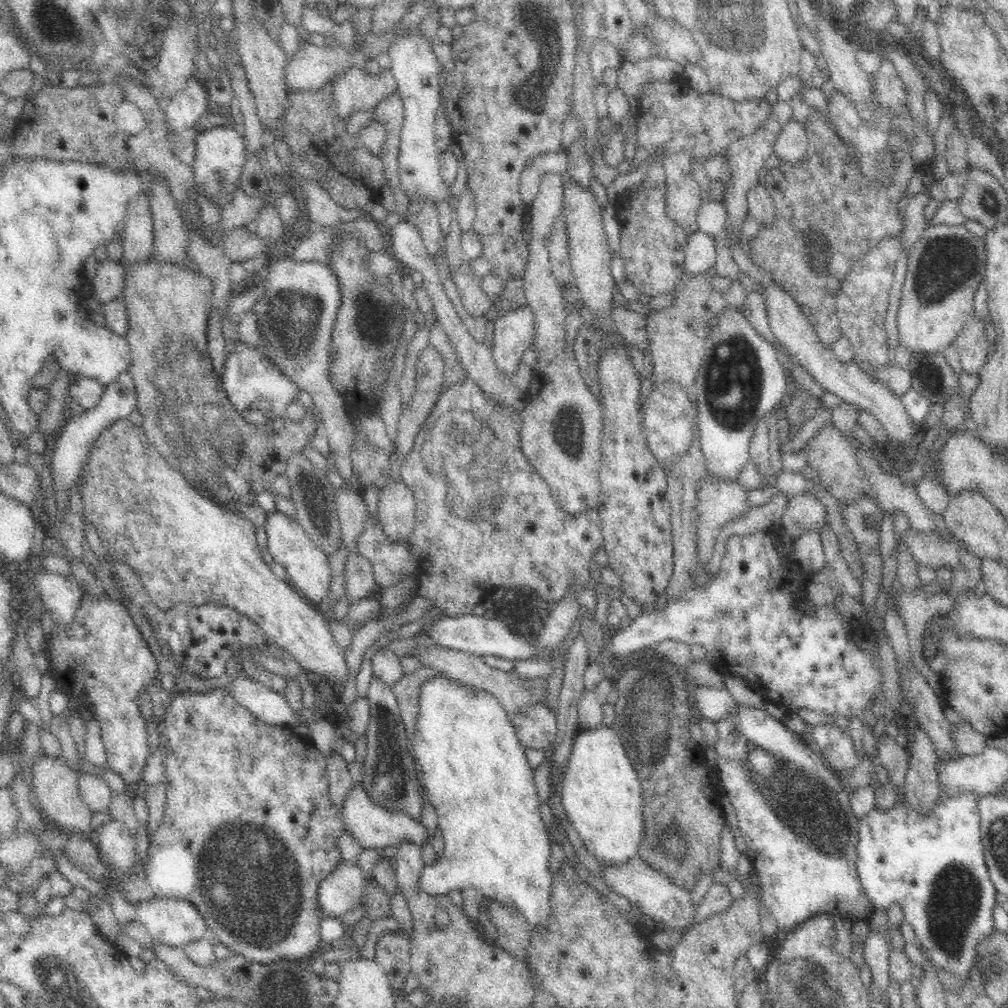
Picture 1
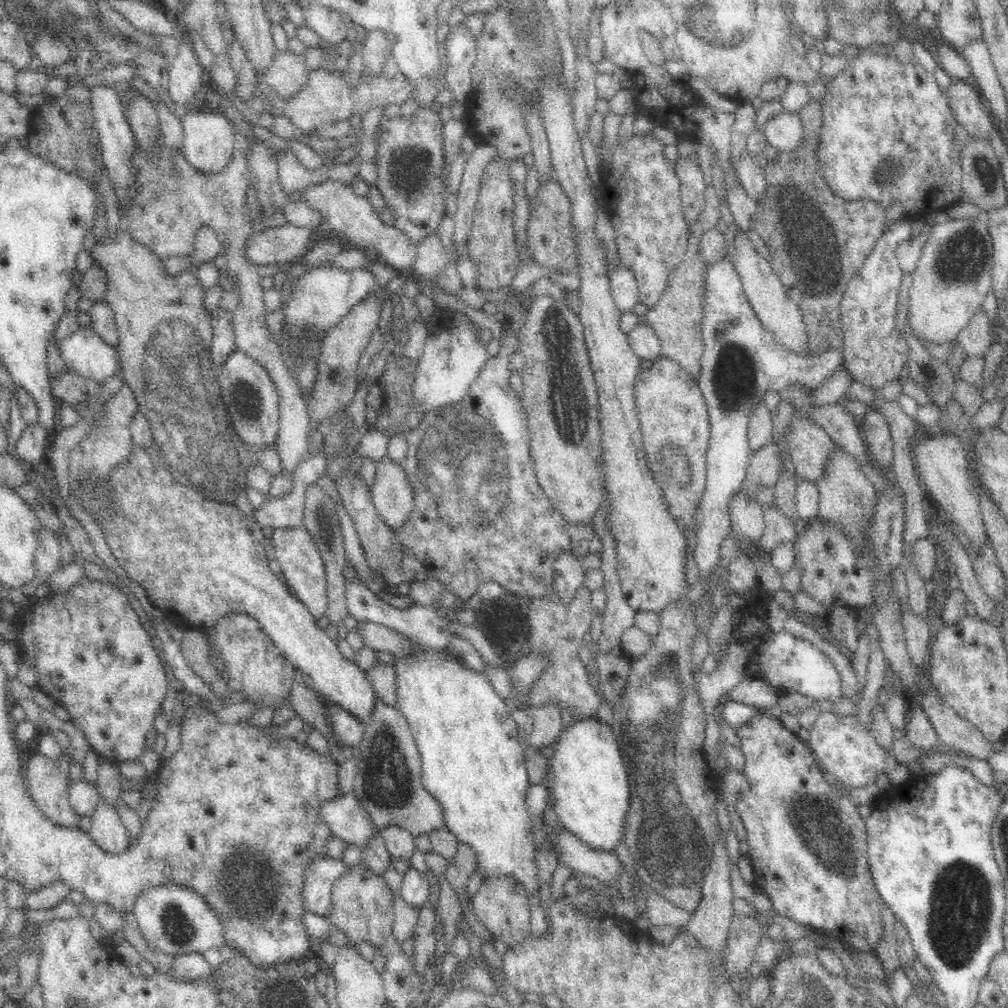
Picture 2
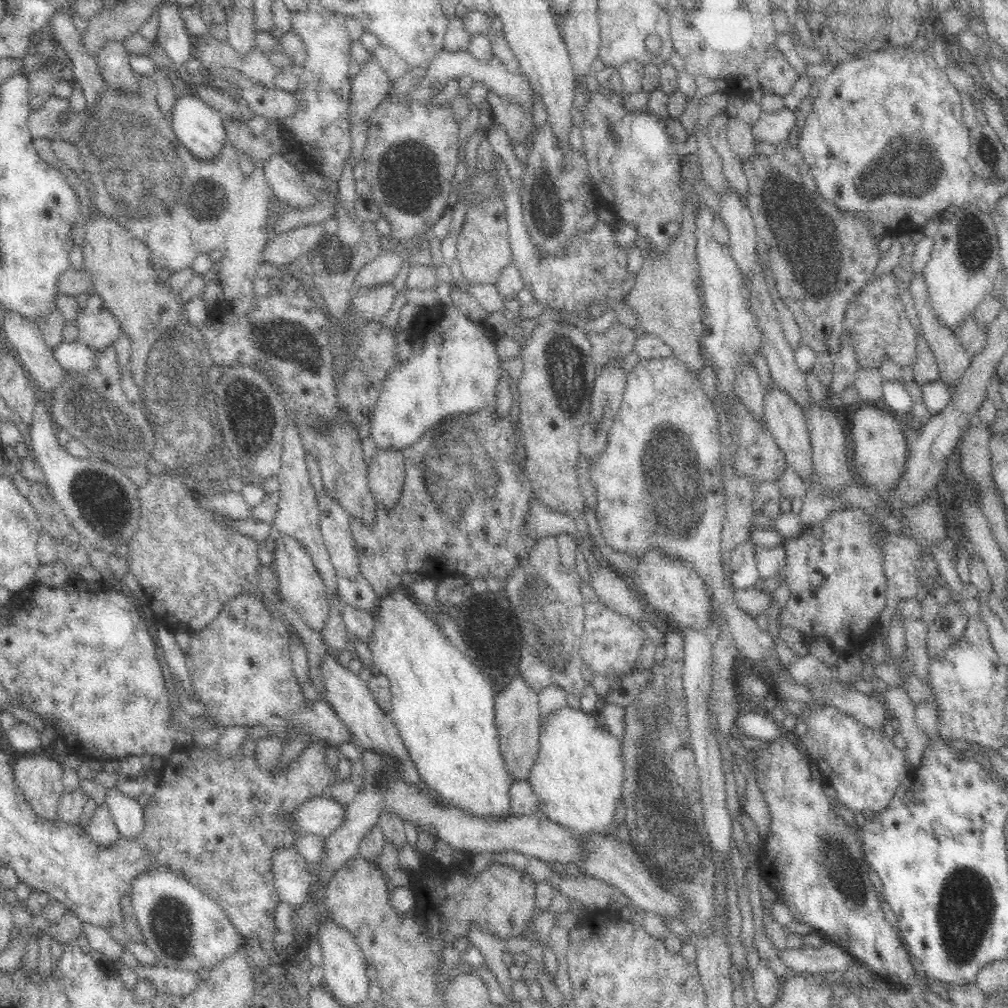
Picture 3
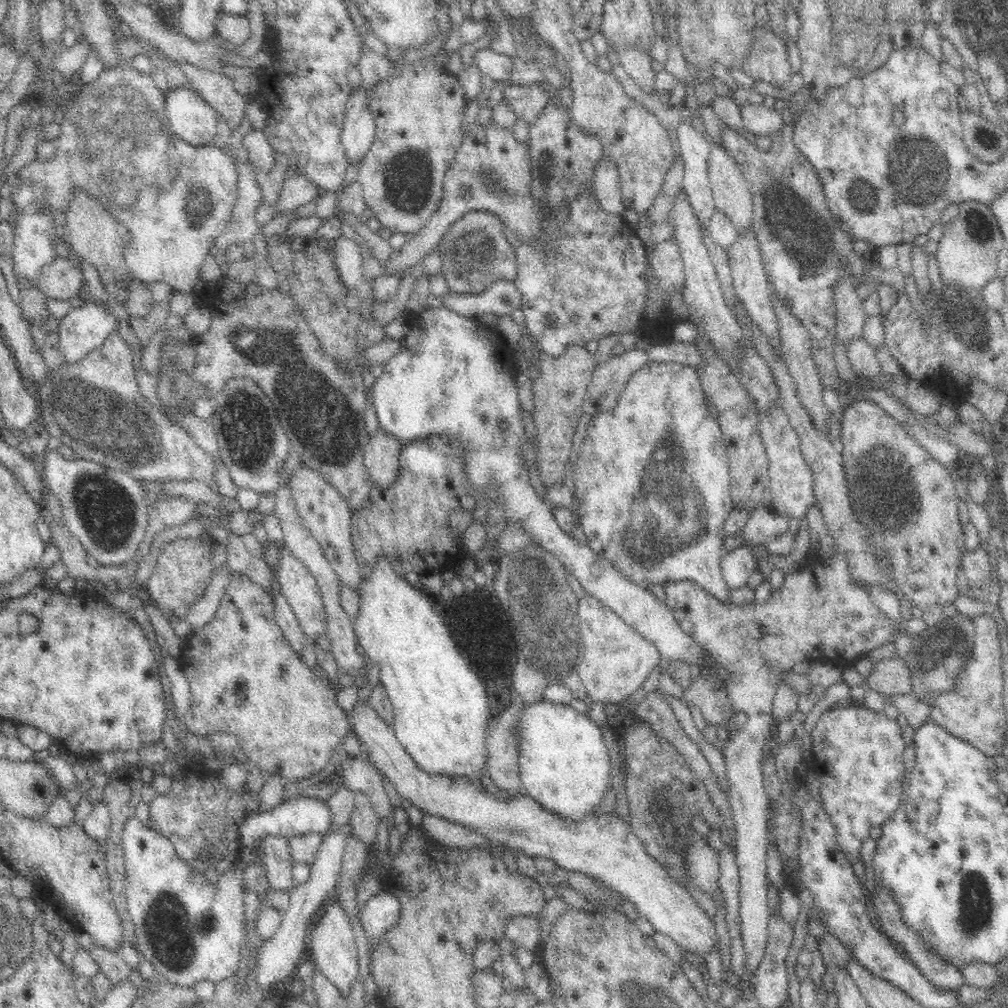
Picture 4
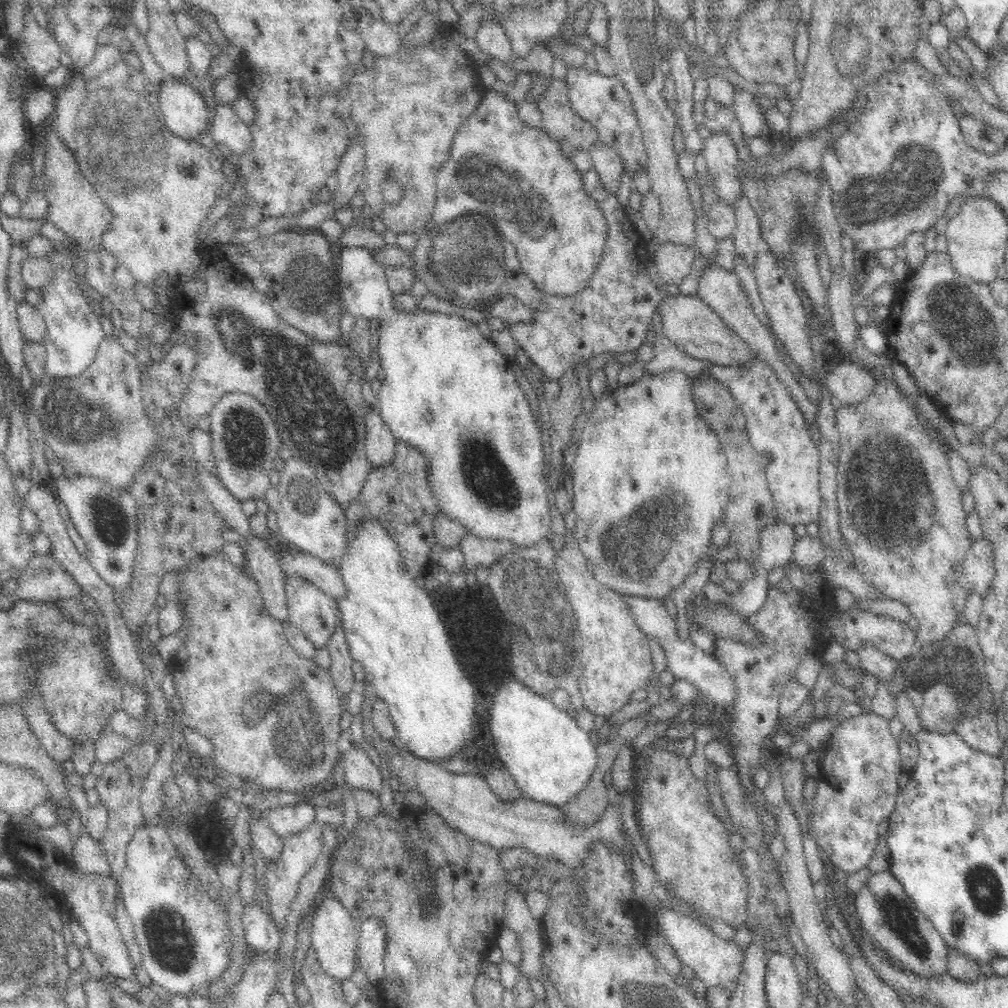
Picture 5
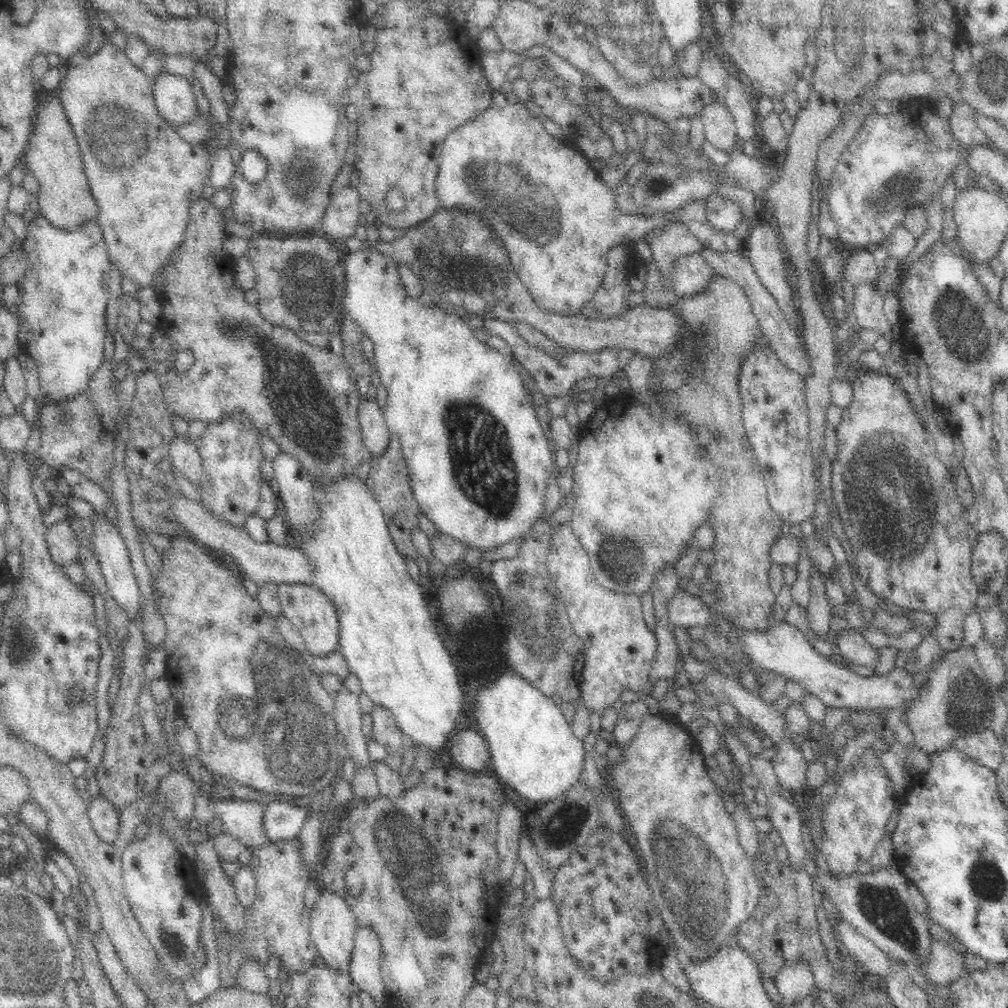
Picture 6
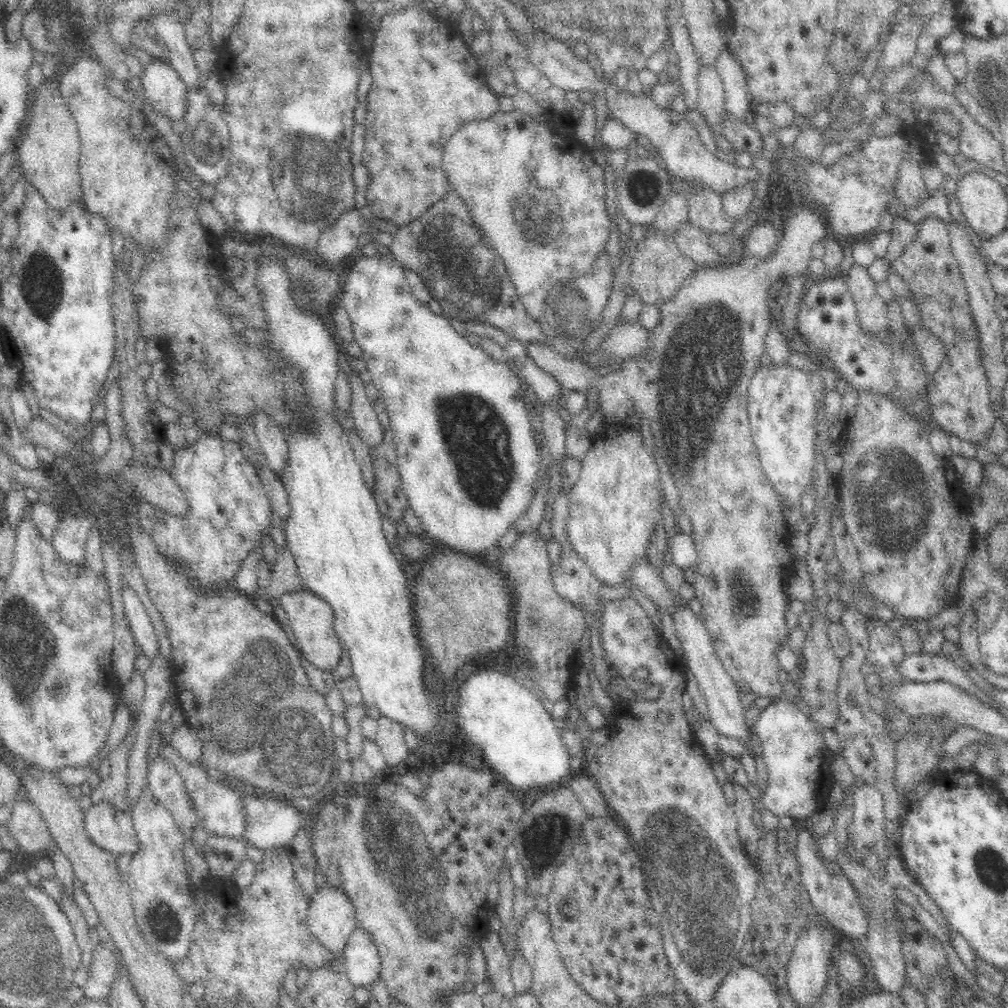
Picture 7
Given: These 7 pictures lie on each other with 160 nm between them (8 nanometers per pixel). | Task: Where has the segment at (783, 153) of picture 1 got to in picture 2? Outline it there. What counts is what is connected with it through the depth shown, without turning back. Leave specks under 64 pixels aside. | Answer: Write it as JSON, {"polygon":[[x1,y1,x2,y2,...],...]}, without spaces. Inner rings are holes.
{"polygon":[[783,109,780,115,769,119,763,127,767,144,778,151,794,150,801,144,803,127,798,113]]}

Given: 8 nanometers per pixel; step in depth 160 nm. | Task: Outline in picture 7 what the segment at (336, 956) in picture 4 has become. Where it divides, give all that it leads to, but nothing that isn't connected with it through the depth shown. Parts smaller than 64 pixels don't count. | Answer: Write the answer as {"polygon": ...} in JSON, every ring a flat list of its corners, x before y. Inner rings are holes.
{"polygon":[[324,884,313,894,309,902,307,920,309,931,318,942,332,954,340,955,350,934,357,928,355,908,348,895,340,888]]}

